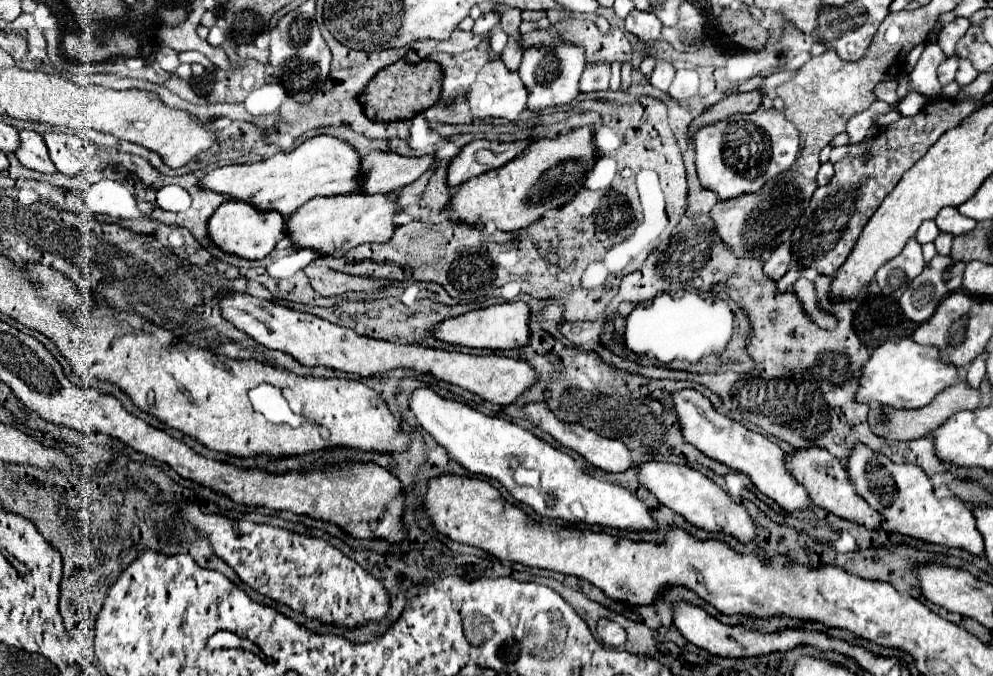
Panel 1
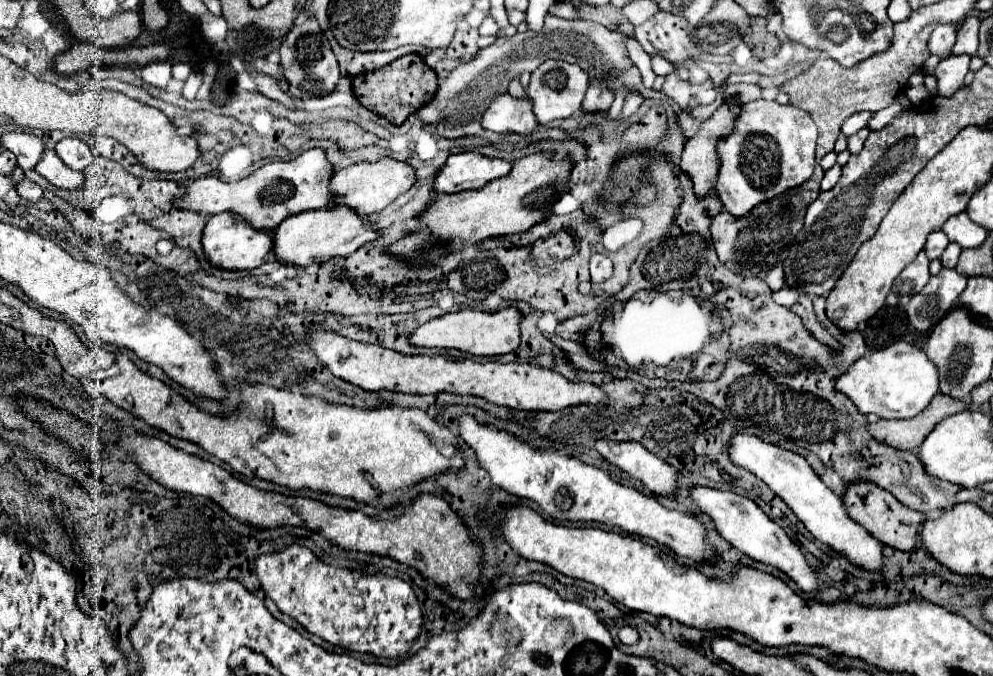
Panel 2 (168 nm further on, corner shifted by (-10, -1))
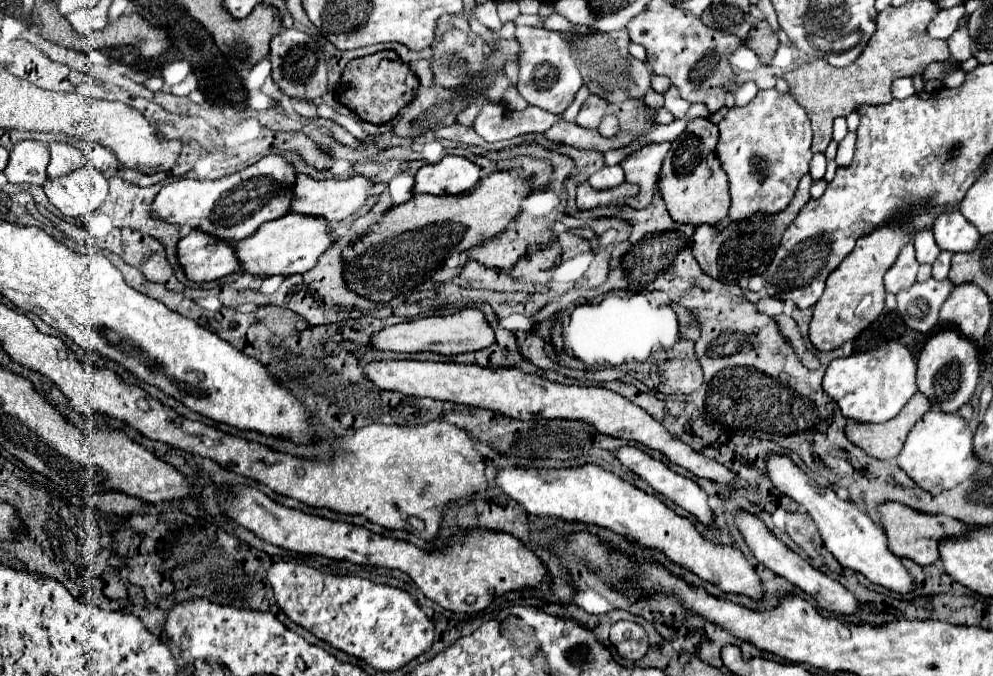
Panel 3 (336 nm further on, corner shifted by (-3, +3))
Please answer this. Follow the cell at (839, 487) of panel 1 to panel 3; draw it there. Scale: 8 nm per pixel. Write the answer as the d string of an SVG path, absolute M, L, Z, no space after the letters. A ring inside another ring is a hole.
M885 503L879 509L879 515L885 525L885 533L889 537L891 551L897 557L909 557L919 565L935 565L941 555L939 555L939 541L943 539L953 539L953 537L967 537L969 535L969 525L945 517L945 515L927 515L927 513L917 513L905 505L897 503Z

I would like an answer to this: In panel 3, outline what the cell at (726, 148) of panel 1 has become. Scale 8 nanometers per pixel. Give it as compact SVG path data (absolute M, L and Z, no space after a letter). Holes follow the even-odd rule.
M763 89L745 107L733 107L719 123L717 159L729 175L733 221L749 219L757 213L781 213L795 197L801 177L811 161L811 125L805 109L777 89Z

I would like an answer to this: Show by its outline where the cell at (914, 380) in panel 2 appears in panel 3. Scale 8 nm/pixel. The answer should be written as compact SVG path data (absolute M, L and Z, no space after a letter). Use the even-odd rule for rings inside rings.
M889 343L875 351L833 359L823 377L823 391L837 401L845 419L857 423L883 423L895 417L917 393L917 363L901 343Z

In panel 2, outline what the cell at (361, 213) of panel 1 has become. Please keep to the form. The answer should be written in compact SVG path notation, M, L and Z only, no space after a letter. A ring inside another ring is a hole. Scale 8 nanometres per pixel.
M330 205L324 209L296 213L284 219L274 231L274 253L282 263L290 263L296 267L308 267L312 263L324 263L332 257L348 257L362 245L376 241L380 231L372 229L366 217L360 217L354 209L344 205Z

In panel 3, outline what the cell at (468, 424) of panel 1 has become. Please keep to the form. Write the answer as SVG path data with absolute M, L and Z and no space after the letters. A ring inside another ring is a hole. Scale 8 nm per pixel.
M583 465L571 469L503 469L497 473L497 485L517 503L521 503L533 517L555 517L567 523L587 523L605 527L645 549L661 551L679 567L689 569L701 581L717 585L723 593L745 595L753 601L763 599L763 585L755 573L755 565L735 547L713 545L703 539L695 525L669 509L655 495L647 495L621 477L597 467Z

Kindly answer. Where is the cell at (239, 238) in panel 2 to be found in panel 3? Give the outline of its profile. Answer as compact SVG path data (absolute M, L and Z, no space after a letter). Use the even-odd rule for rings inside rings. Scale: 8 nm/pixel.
M195 229L177 243L177 261L189 281L209 283L237 271L239 261L233 245L221 245Z

